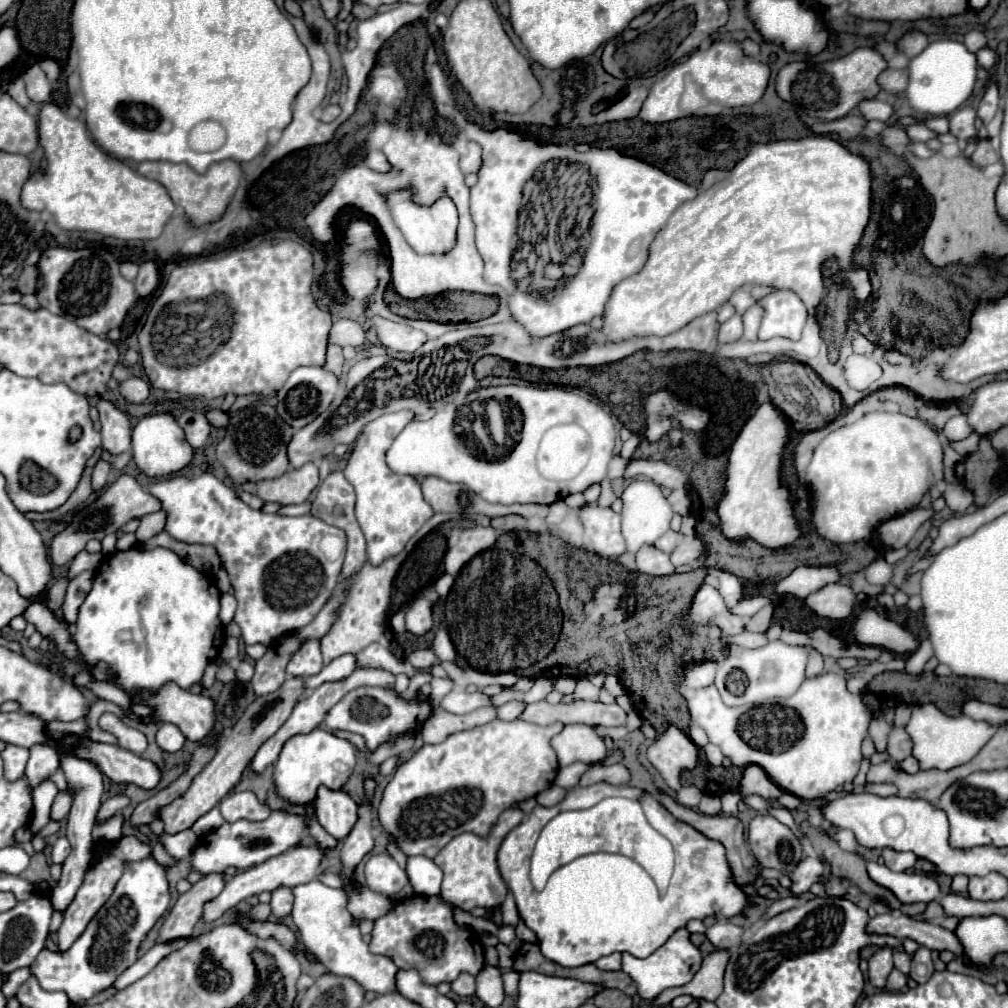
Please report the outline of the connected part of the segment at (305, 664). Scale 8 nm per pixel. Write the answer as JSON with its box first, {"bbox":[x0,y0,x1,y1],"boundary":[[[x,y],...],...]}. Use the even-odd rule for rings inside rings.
{"bbox":[287,641,323,677],"boundary":[[[311,641],[311,643],[303,643],[303,647],[293,655],[291,663],[287,665],[287,675],[309,677],[309,675],[317,675],[321,669],[323,669],[323,661],[321,661],[319,641]]]}

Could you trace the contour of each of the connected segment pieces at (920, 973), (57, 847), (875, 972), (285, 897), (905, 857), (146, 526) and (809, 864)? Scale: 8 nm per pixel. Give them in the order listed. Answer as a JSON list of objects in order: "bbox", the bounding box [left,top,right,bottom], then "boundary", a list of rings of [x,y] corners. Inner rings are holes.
[{"bbox":[909,947,933,983],"boundary":[[[919,947],[913,955],[913,961],[911,961],[911,973],[909,977],[915,981],[915,983],[925,983],[931,975],[933,975],[933,961],[931,961],[931,949],[927,947]]]},{"bbox":[51,837,71,863],"boundary":[[[59,837],[59,839],[55,841],[53,849],[51,849],[51,861],[55,861],[55,863],[63,863],[63,861],[67,859],[69,851],[71,851],[69,841],[67,841],[65,837]]]},{"bbox":[869,949,893,989],"boundary":[[[879,949],[875,955],[869,957],[869,983],[873,987],[883,989],[887,975],[893,971],[893,951],[891,949]]]},{"bbox":[271,887,293,921],"boundary":[[[279,887],[273,891],[273,899],[271,899],[271,913],[283,921],[287,915],[291,915],[293,909],[293,893],[287,887]]]},{"bbox":[881,849,917,871],"boundary":[[[883,849],[881,857],[885,861],[885,865],[891,871],[905,871],[905,869],[913,869],[917,855],[911,851],[895,851],[895,849]]]},{"bbox":[135,511,165,543],"boundary":[[[157,511],[157,513],[145,515],[145,517],[141,519],[141,523],[139,523],[139,529],[135,531],[137,541],[139,541],[139,543],[143,543],[143,541],[151,539],[153,535],[161,533],[161,531],[163,531],[163,527],[165,527],[165,515],[163,515],[163,511]]]},{"bbox":[789,857,823,895],"boundary":[[[805,857],[793,871],[791,875],[791,887],[789,891],[793,895],[803,895],[809,891],[809,887],[813,883],[819,881],[819,877],[823,875],[823,863],[819,859],[811,859],[811,857]]]}]

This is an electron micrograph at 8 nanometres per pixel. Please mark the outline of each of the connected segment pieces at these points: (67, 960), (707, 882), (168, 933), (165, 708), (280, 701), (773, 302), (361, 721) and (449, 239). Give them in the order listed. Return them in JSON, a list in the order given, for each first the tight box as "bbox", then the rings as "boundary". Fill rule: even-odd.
[{"bbox":[31,857,169,1005],"boundary":[[[153,857],[131,861],[125,865],[123,877],[117,883],[113,895],[91,919],[91,923],[73,943],[73,947],[63,953],[43,949],[31,965],[31,973],[39,979],[45,991],[65,991],[73,1005],[91,999],[111,987],[111,983],[127,967],[131,967],[131,963],[135,963],[139,943],[145,939],[147,931],[155,925],[155,921],[163,915],[167,907],[169,885],[165,869]]]},{"bbox":[497,783,747,967],"boundary":[[[595,783],[589,787],[573,787],[563,801],[553,807],[537,805],[527,819],[517,825],[501,843],[497,855],[499,871],[509,885],[521,919],[529,929],[535,931],[539,939],[541,953],[563,967],[581,967],[595,963],[599,957],[611,955],[615,951],[631,953],[633,957],[649,957],[657,951],[677,929],[685,927],[691,919],[705,919],[709,915],[717,919],[729,919],[739,915],[747,905],[745,893],[735,887],[731,879],[731,869],[727,867],[725,851],[721,843],[699,835],[691,825],[675,819],[655,795],[631,787],[631,785],[611,785]],[[605,797],[627,797],[639,799],[647,821],[661,831],[675,849],[675,871],[669,889],[659,897],[657,887],[651,887],[651,877],[633,859],[611,853],[593,853],[575,859],[573,863],[557,869],[549,877],[547,887],[537,893],[531,885],[530,860],[541,829],[561,811],[587,809]]]},{"bbox":[157,873,225,943],"boundary":[[[217,873],[205,875],[187,893],[179,895],[169,917],[159,929],[157,943],[189,939],[193,935],[195,923],[199,921],[199,907],[203,907],[203,903],[211,899],[211,895],[219,895],[219,891],[223,889],[223,883],[225,883],[223,877]]]},{"bbox":[141,683,215,741],"boundary":[[[167,683],[159,695],[141,695],[141,701],[153,707],[157,721],[175,723],[189,741],[203,741],[215,731],[215,701],[205,695],[193,695],[187,689],[175,687],[175,683]]]},{"bbox":[159,679,303,835],"boundary":[[[287,679],[285,685],[279,689],[279,695],[275,695],[277,699],[273,699],[273,703],[259,703],[259,697],[245,709],[245,713],[239,717],[239,721],[233,725],[231,735],[221,743],[217,755],[211,759],[209,765],[203,767],[203,771],[193,779],[191,787],[177,797],[173,803],[165,805],[159,809],[159,819],[165,823],[165,833],[175,835],[179,831],[191,829],[193,823],[203,817],[205,813],[209,813],[227,793],[231,793],[231,789],[239,783],[241,773],[247,769],[247,765],[251,763],[251,759],[255,757],[257,749],[271,737],[275,735],[275,731],[287,721],[287,717],[291,715],[295,703],[299,701],[299,697],[303,695],[303,679]]]},{"bbox":[759,289,807,341],"boundary":[[[779,289],[759,299],[763,307],[763,319],[759,327],[759,339],[787,337],[797,341],[807,321],[807,307],[791,289]]]},{"bbox":[323,687,431,751],"boundary":[[[357,687],[349,691],[339,703],[335,703],[323,719],[327,729],[343,729],[365,737],[367,751],[375,751],[385,741],[401,735],[415,735],[419,727],[431,717],[431,705],[425,695],[417,693],[413,699],[401,697],[395,689],[387,687]]]},{"bbox":[385,189,459,255],"boundary":[[[403,189],[403,191],[385,193],[385,201],[389,205],[389,211],[391,211],[397,227],[401,229],[401,233],[407,239],[407,243],[417,253],[421,253],[421,255],[429,255],[429,253],[445,255],[445,253],[449,253],[455,247],[459,215],[457,215],[457,207],[451,201],[451,197],[443,195],[433,205],[417,205],[417,203],[413,203],[411,189]]]}]

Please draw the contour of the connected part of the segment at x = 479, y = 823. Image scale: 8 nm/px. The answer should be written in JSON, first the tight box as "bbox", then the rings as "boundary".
{"bbox":[379,719,563,859],"boundary":[[[493,719],[483,727],[459,731],[439,745],[423,745],[409,761],[397,767],[393,779],[385,787],[379,805],[381,825],[397,839],[397,845],[405,855],[425,855],[429,859],[433,859],[439,849],[443,849],[459,833],[471,831],[475,835],[487,835],[491,823],[495,823],[495,819],[505,809],[513,807],[519,801],[535,797],[553,783],[557,775],[557,755],[551,749],[549,741],[561,729],[563,723],[541,727],[521,719]]]}

